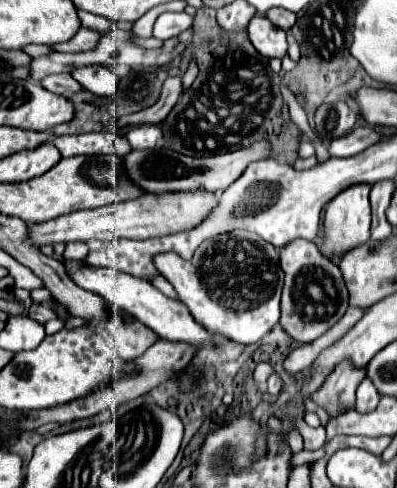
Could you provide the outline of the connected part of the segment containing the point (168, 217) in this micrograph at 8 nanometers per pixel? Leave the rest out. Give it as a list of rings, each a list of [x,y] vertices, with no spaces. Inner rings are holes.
[[[192,191],[192,193],[162,193],[162,195],[142,195],[140,199],[132,199],[126,203],[96,207],[74,211],[70,215],[60,215],[58,219],[50,219],[46,223],[30,225],[30,243],[34,247],[42,245],[56,245],[56,243],[72,243],[72,241],[110,241],[118,237],[126,239],[150,239],[168,235],[174,231],[184,231],[186,227],[198,225],[210,209],[216,205],[216,195],[206,191]]]

